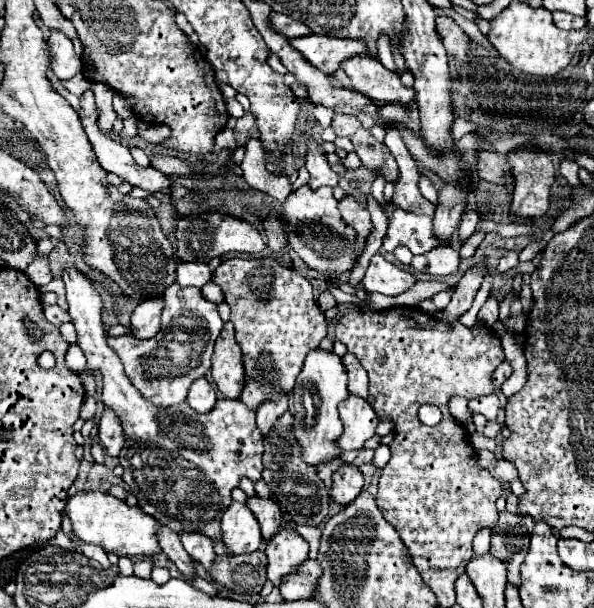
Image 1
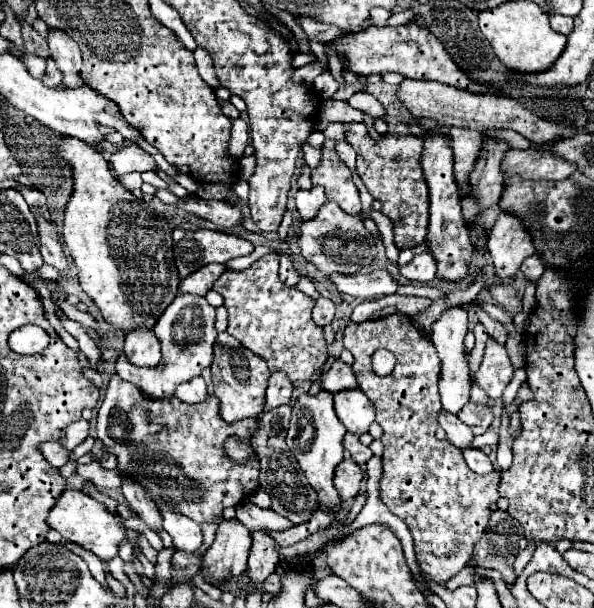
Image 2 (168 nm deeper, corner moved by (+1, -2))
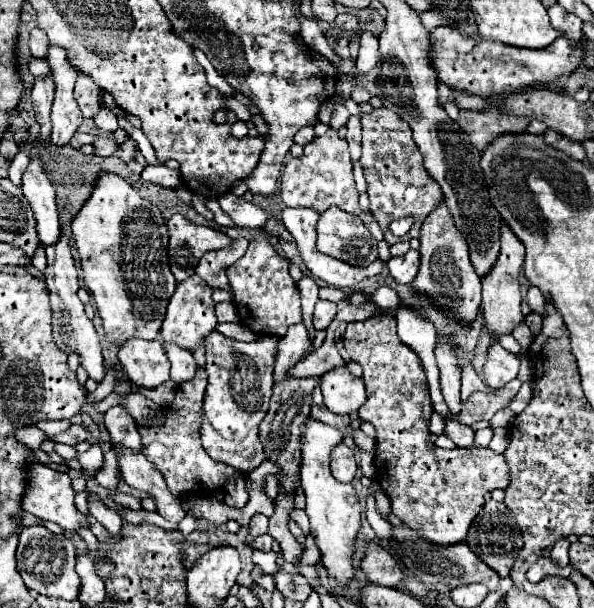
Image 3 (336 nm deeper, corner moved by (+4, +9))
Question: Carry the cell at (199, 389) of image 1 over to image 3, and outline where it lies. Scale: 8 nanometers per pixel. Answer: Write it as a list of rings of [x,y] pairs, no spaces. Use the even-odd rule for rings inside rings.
[[[164,342],[164,352],[172,364],[172,370],[170,370],[170,380],[174,384],[182,384],[190,378],[194,378],[196,374],[196,362],[194,362],[194,356],[192,352],[186,352],[184,348],[176,346],[176,344],[166,344]]]

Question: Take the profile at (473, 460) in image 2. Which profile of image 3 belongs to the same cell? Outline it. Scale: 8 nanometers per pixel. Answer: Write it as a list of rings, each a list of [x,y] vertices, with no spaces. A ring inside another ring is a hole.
[[[454,416],[446,418],[446,428],[444,434],[462,448],[470,448],[474,444],[474,430],[470,426],[462,426],[458,420],[454,420]]]

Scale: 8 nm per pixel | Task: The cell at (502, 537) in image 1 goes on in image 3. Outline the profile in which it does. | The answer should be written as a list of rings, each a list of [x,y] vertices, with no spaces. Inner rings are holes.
[[[486,500],[482,506],[482,512],[472,520],[472,526],[466,536],[466,544],[484,564],[488,564],[494,572],[498,572],[500,578],[506,578],[510,574],[510,568],[516,560],[518,550],[522,548],[522,534],[510,508],[506,508],[504,502]]]

